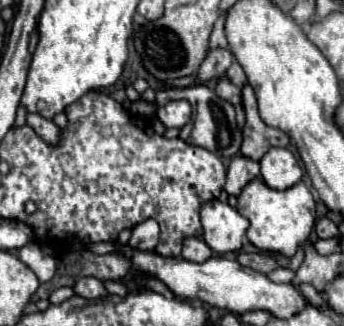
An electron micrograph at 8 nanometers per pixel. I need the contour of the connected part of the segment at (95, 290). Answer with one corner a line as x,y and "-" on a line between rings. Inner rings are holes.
84,277
84,279
80,279
80,281
74,285
74,291
76,291
76,295
80,295
80,297
84,297
84,299
90,299
90,301
108,295
104,283
102,283
100,279
94,279
94,277

